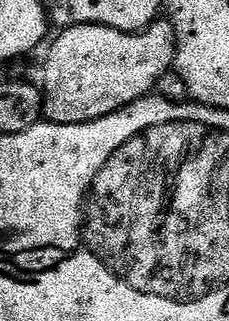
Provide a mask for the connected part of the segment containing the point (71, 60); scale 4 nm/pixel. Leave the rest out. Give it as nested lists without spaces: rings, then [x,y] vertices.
[[[156,19],[142,33],[122,33],[108,25],[78,25],[62,30],[43,61],[43,117],[58,125],[76,125],[113,115],[148,96],[175,63],[175,32],[170,20]]]

